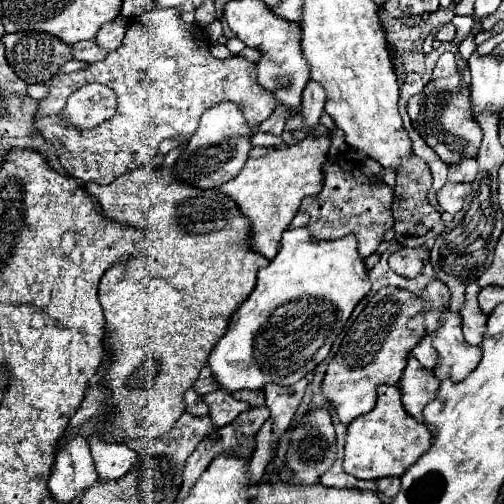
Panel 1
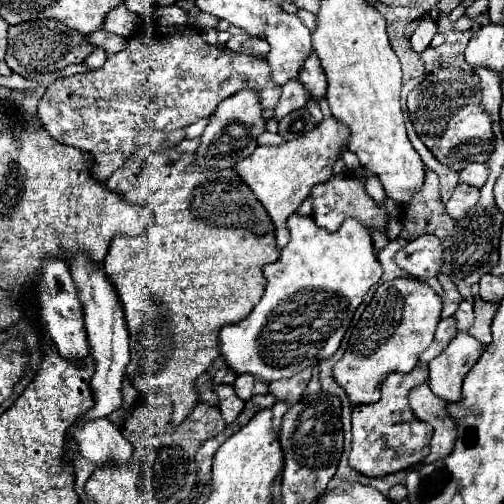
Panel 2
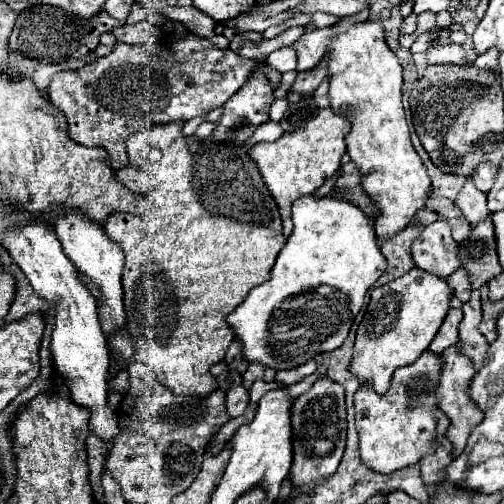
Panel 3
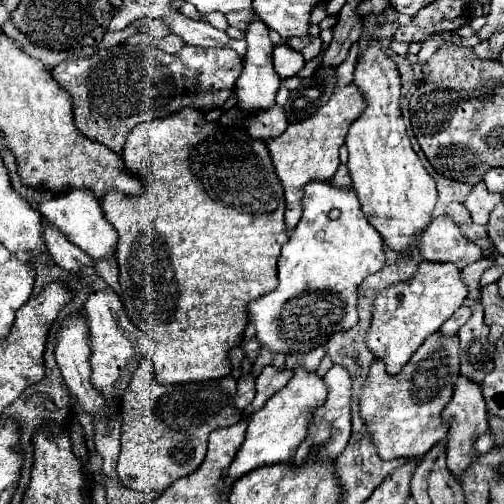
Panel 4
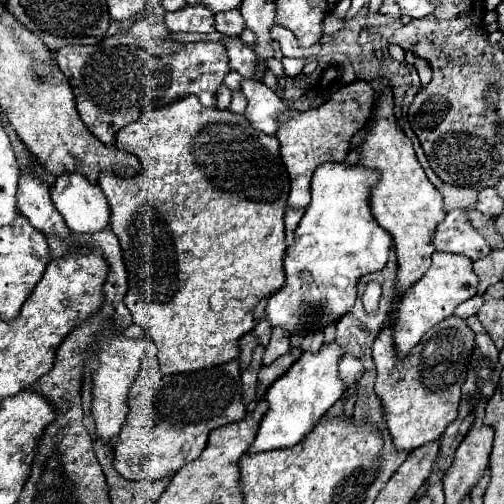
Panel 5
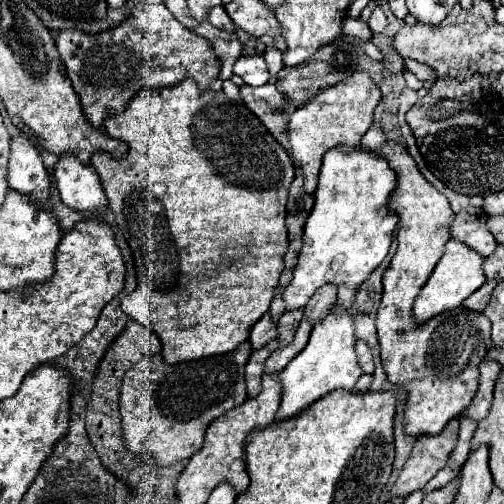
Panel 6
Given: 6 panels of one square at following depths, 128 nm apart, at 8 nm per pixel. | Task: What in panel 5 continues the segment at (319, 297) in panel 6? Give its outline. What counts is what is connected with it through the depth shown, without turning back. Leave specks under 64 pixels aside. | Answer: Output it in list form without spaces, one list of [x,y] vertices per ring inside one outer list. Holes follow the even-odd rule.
[[[312,334],[312,336],[306,336],[306,338],[292,338],[290,340],[290,346],[292,348],[300,348],[302,352],[312,352],[316,354],[324,344],[324,334]]]

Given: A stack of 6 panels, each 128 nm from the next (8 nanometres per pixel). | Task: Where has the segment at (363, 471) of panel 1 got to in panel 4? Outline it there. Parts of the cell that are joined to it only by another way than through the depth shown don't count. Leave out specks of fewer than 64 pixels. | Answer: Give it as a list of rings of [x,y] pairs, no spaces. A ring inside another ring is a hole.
[[[438,332],[418,348],[418,352],[406,362],[402,372],[396,376],[388,376],[384,364],[380,360],[374,360],[368,378],[360,388],[358,406],[370,440],[382,460],[418,460],[432,446],[446,438],[448,426],[442,426],[442,410],[452,398],[458,372],[458,336],[442,338]]]

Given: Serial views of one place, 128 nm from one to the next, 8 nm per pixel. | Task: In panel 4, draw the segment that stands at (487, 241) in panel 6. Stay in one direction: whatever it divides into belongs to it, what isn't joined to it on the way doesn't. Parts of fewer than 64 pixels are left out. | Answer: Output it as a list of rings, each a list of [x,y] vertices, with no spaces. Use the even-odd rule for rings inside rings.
[[[442,214],[442,216],[438,216],[438,218],[434,218],[432,222],[430,222],[430,226],[422,232],[422,236],[420,236],[420,244],[418,244],[418,248],[420,248],[420,254],[422,254],[422,258],[424,260],[428,260],[428,262],[452,262],[452,264],[456,264],[456,268],[466,268],[468,264],[472,264],[472,262],[476,262],[476,260],[480,260],[482,258],[482,250],[476,246],[476,244],[472,244],[472,242],[468,242],[462,234],[460,234],[460,228],[452,222],[452,218],[450,216],[446,216],[446,214]]]

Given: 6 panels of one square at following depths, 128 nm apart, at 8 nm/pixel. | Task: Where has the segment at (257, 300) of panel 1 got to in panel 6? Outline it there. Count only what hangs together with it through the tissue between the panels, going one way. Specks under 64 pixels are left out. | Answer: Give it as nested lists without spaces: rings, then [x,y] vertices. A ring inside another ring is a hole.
[[[334,148],[324,154],[314,192],[314,208],[302,234],[304,246],[298,254],[294,278],[282,294],[286,312],[304,308],[320,286],[360,286],[382,264],[398,222],[386,208],[394,186],[394,170],[386,160],[374,156],[374,152]]]

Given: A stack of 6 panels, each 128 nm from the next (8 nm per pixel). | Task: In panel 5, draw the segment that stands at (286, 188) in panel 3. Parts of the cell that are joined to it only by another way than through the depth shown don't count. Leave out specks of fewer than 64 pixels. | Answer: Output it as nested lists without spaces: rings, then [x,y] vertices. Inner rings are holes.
[[[356,80],[340,88],[338,92],[334,92],[332,98],[324,102],[320,108],[300,112],[280,126],[280,130],[276,132],[276,138],[280,140],[280,156],[290,176],[288,206],[292,210],[300,210],[310,204],[310,178],[316,166],[326,162],[344,162],[348,154],[350,138],[368,122],[374,100],[376,100],[376,94],[372,86],[362,80]]]

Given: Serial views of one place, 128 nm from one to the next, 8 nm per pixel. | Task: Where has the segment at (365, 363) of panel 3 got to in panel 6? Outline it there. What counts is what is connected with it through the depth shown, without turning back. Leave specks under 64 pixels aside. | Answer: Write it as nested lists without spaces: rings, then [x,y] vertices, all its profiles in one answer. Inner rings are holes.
[[[450,240],[446,244],[446,250],[444,250],[440,262],[436,264],[432,276],[422,286],[422,290],[414,302],[414,322],[424,324],[424,322],[428,322],[430,316],[458,308],[462,304],[462,300],[466,300],[472,292],[476,292],[486,282],[484,272],[482,272],[482,262],[484,262],[484,258],[480,258],[480,254],[470,250],[466,244]]]

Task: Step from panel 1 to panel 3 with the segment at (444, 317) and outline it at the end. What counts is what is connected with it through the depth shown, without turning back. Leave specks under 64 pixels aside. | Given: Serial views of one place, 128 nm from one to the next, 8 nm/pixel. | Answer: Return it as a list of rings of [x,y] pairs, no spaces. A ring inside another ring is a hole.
[[[460,342],[458,344],[454,344],[454,346],[450,346],[450,348],[446,348],[442,354],[440,354],[440,362],[442,362],[442,366],[440,366],[440,378],[438,378],[438,386],[436,386],[436,396],[438,396],[438,400],[440,400],[440,408],[444,410],[444,414],[450,418],[450,428],[448,428],[448,438],[450,438],[450,442],[452,442],[452,446],[454,446],[454,456],[458,456],[458,454],[462,454],[462,450],[464,450],[464,446],[466,446],[466,440],[468,440],[468,434],[470,434],[470,430],[476,426],[476,424],[480,424],[480,420],[482,420],[482,412],[480,412],[480,408],[470,400],[470,396],[468,396],[468,384],[470,384],[470,380],[472,380],[472,376],[474,376],[474,364],[472,364],[472,360],[468,360],[468,356],[464,356],[462,352],[460,352]]]

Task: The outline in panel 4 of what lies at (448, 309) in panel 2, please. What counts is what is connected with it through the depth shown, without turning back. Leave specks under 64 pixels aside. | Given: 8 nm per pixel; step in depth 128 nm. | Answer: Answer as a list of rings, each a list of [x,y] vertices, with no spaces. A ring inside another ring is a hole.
[[[478,260],[478,262],[474,262],[474,264],[468,264],[464,270],[462,270],[462,280],[464,280],[464,284],[468,286],[468,298],[470,300],[474,300],[476,298],[476,290],[478,290],[478,280],[480,280],[480,276],[482,276],[482,272],[490,266],[492,262],[488,262],[488,260]]]

